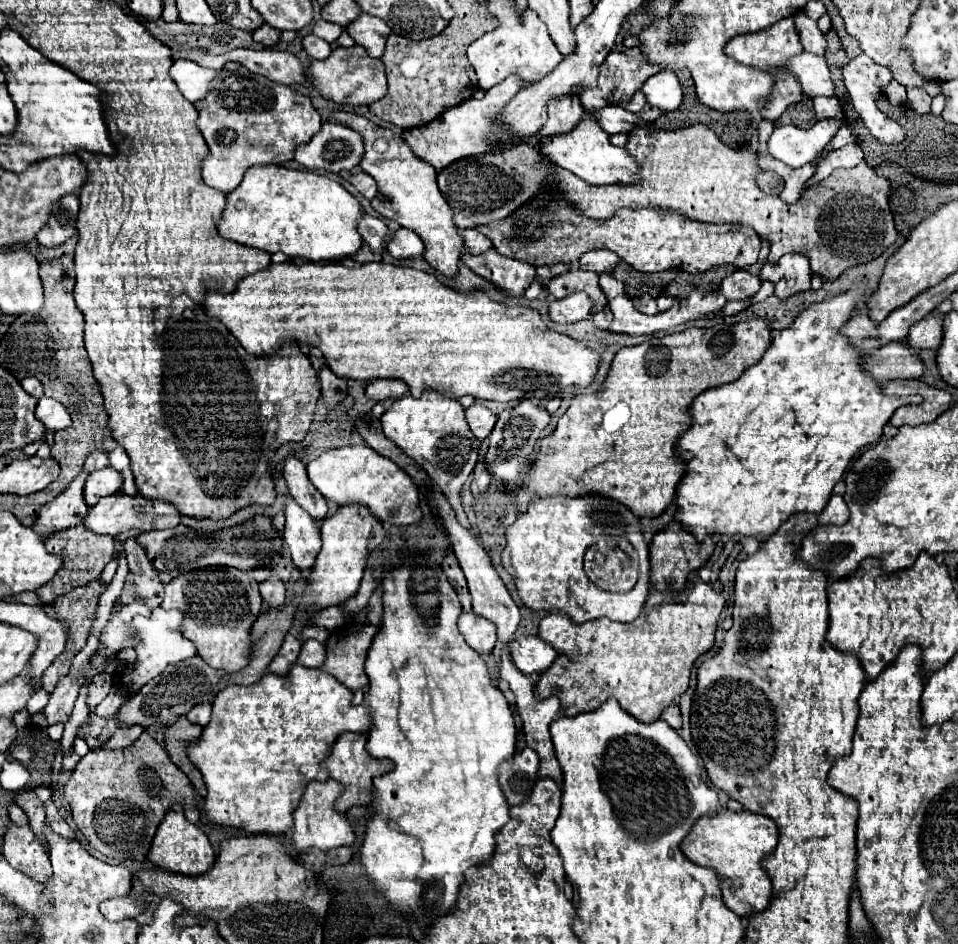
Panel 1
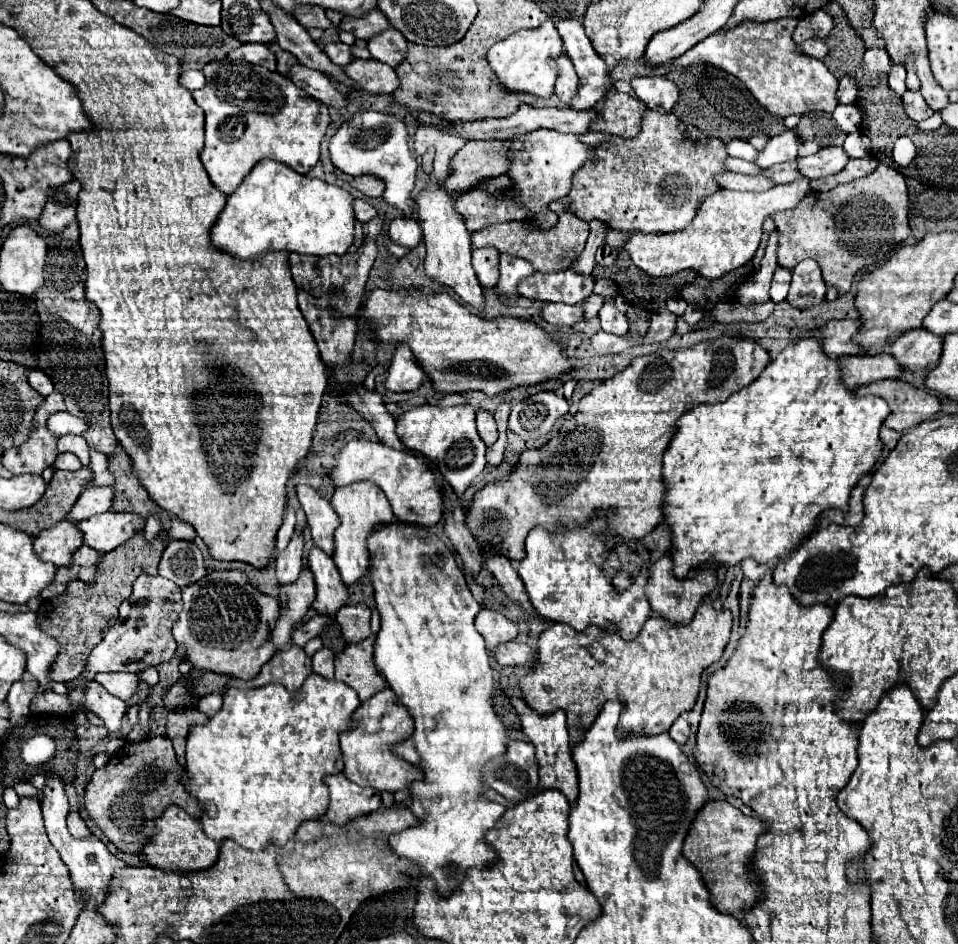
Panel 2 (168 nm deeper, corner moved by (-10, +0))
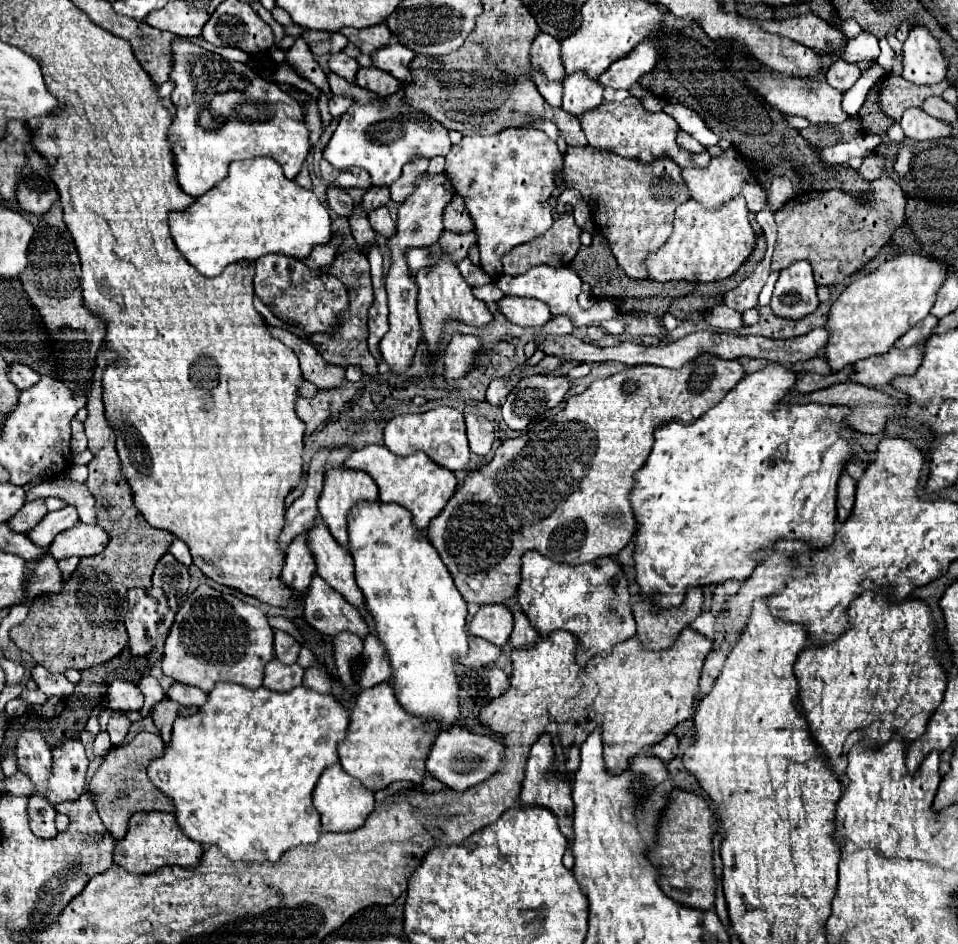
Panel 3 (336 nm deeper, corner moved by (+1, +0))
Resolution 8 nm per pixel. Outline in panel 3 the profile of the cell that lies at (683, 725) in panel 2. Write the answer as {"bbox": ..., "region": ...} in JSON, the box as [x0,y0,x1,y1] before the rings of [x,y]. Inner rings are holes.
{"bbox":[651,732,679,762],"region":[[[669,732],[661,742],[653,744],[651,752],[657,754],[657,758],[669,762],[669,760],[673,760],[677,756],[677,744],[679,744],[679,738],[673,732]]]}

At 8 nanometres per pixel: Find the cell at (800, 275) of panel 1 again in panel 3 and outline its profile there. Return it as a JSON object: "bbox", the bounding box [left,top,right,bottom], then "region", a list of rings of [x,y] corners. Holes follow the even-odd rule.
{"bbox":[771,260,819,318],"region":[[[801,260],[785,270],[775,284],[771,308],[781,318],[801,318],[819,306],[817,284],[813,280],[811,264]]]}

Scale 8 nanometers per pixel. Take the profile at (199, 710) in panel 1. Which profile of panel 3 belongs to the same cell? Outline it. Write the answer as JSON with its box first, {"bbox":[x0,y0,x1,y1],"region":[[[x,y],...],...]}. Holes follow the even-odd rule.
{"bbox":[169,682,207,706],"region":[[[175,682],[169,690],[169,700],[177,702],[181,706],[203,706],[207,700],[207,694],[201,688]]]}

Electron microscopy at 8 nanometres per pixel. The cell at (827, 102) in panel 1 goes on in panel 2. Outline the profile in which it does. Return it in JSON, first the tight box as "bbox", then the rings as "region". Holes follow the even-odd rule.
{"bbox":[838,76,858,104],"region":[[[850,76],[842,78],[840,88],[838,88],[838,100],[842,104],[852,104],[856,100],[856,94],[858,94],[858,82]]]}

